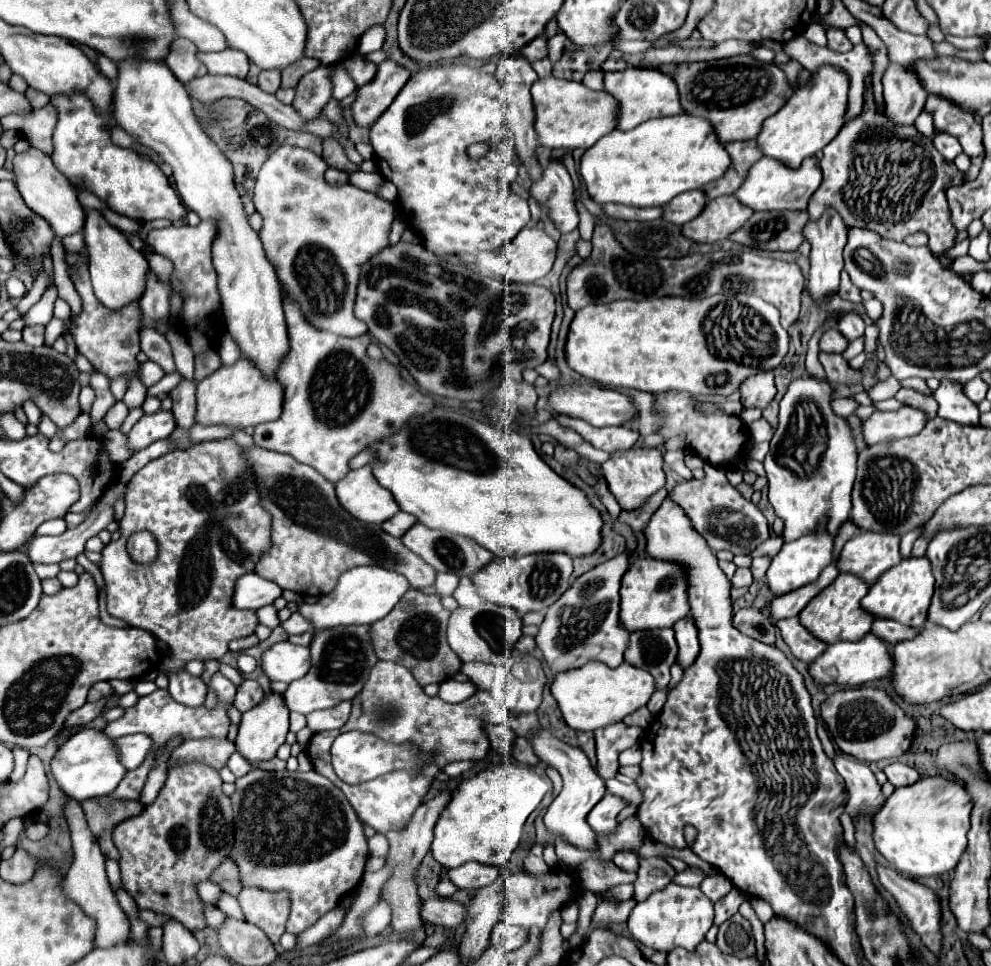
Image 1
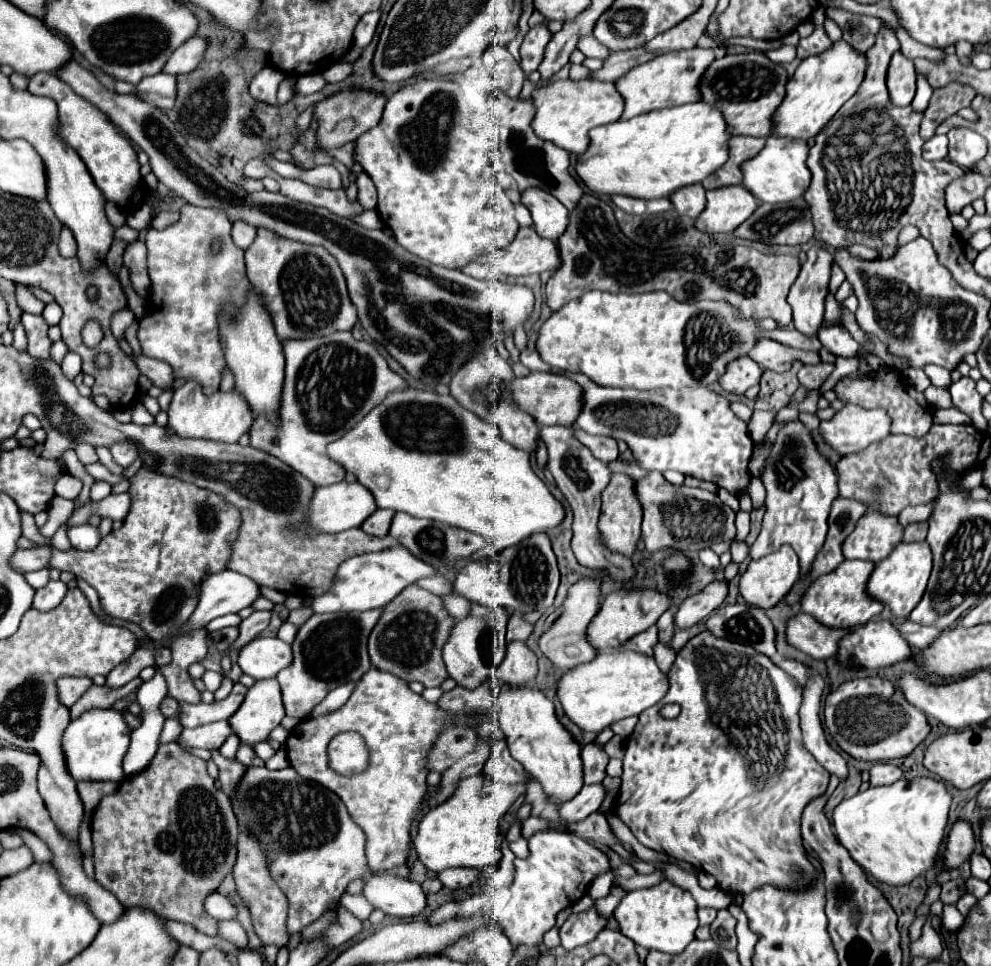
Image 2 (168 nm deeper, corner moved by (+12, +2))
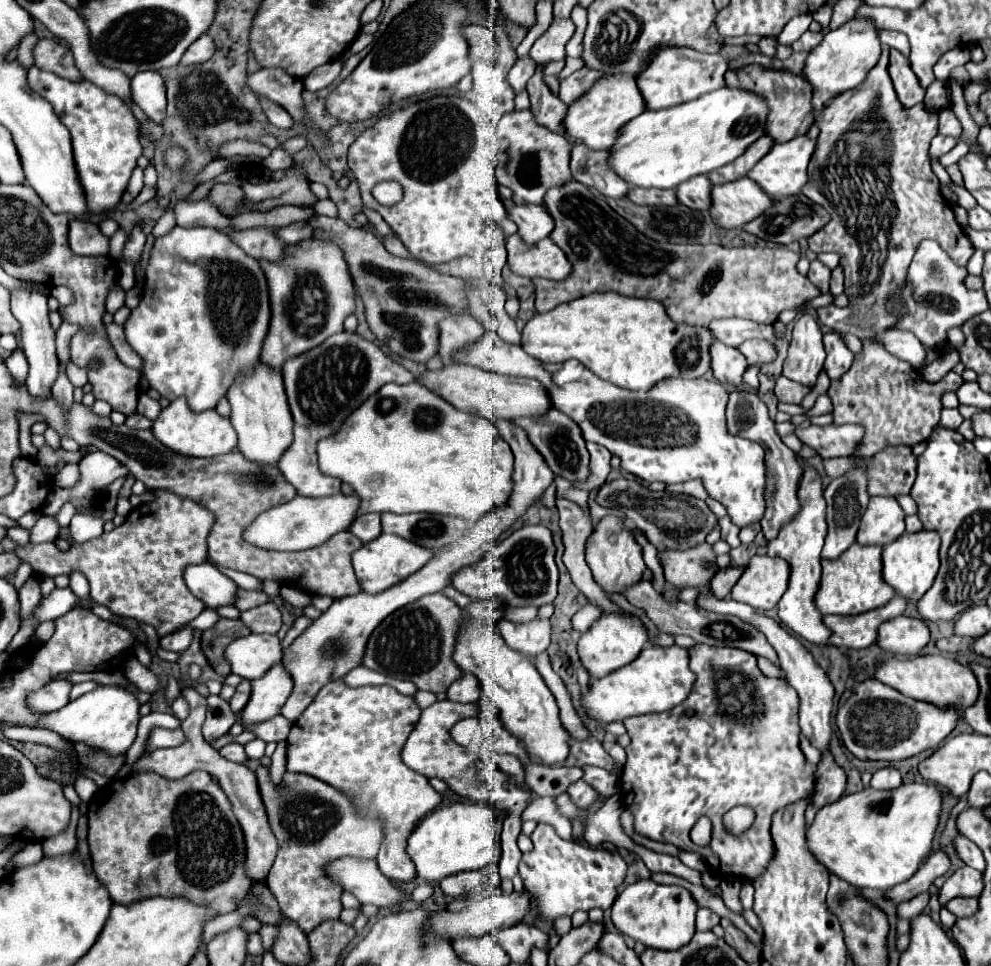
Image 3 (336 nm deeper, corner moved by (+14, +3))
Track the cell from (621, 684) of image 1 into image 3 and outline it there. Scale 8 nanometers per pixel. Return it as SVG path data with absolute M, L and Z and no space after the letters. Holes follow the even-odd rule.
M646 646L638 654L638 658L616 672L594 680L590 690L582 694L582 704L590 718L602 720L604 724L614 720L624 720L628 716L648 714L648 712L664 712L678 706L690 694L696 674L690 670L690 654L686 648L670 646L670 648L654 648Z

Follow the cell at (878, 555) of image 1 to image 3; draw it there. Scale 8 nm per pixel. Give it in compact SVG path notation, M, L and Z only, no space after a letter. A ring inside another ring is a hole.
M876 496L870 500L858 530L858 542L864 546L886 546L904 534L904 510L896 498Z

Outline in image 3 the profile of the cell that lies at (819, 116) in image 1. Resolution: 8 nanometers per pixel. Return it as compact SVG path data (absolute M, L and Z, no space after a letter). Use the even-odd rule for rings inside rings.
M852 18L838 30L830 30L824 36L822 44L818 44L818 48L810 52L804 66L804 78L812 84L814 90L814 98L812 98L814 112L820 112L826 100L838 96L840 92L856 88L866 78L870 68L876 66L878 56L882 54L882 42L878 38L878 32L880 28L874 24L874 20Z

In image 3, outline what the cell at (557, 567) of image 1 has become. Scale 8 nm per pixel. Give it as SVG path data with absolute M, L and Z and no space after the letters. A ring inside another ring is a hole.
M520 526L506 540L498 542L490 552L486 552L480 562L460 568L452 576L450 584L458 592L476 600L488 600L498 596L512 606L550 604L556 598L558 586L558 568L554 562L554 554L556 546L552 540L552 532L546 526Z

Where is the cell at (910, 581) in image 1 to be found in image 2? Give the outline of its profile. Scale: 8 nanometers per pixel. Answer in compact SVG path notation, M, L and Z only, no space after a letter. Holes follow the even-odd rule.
M926 541L920 543L900 543L884 561L880 561L866 585L866 593L884 603L894 617L908 617L908 613L918 605L932 569L932 553Z

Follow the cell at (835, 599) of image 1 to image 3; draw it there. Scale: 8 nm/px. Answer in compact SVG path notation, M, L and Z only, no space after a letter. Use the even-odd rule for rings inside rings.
M852 544L840 558L822 560L822 582L816 594L816 606L822 614L854 616L868 610L876 610L894 598L894 590L882 578L882 548Z

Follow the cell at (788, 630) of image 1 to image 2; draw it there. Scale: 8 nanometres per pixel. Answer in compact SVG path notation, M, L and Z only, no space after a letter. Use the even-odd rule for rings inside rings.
M798 613L786 619L786 639L796 649L804 651L814 659L828 659L836 655L838 641L850 631L842 629L826 629L824 625L812 621L806 613Z

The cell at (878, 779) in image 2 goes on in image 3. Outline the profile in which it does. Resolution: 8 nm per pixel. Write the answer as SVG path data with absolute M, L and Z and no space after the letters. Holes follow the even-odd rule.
M882 768L872 776L870 786L876 790L894 790L902 784L902 776L898 770L894 768Z

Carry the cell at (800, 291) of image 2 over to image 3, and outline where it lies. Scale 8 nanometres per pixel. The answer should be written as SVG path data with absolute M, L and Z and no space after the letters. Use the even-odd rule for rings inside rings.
M810 314L800 316L792 330L788 358L784 360L784 376L792 382L814 388L824 370L824 358L826 352L818 322Z

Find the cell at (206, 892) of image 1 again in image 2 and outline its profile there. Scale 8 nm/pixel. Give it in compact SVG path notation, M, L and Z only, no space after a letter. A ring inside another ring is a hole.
M210 893L204 901L204 909L210 917L214 919L234 919L236 917L236 909L234 905L220 893Z

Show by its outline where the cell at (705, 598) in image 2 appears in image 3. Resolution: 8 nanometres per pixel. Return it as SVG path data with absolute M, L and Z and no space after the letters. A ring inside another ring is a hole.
M728 566L728 568L720 570L720 572L714 576L714 580L712 580L712 590L714 590L714 594L716 594L718 598L728 596L730 590L732 590L732 586L738 582L738 578L742 576L744 570L746 570L744 566Z

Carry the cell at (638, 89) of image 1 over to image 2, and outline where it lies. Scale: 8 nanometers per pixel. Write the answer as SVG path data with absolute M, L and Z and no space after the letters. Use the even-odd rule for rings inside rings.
M722 43L714 49L692 47L686 51L664 53L636 69L630 69L628 73L624 73L622 77L618 77L614 81L618 93L624 99L624 113L620 119L630 119L630 117L650 113L656 109L666 109L666 107L676 107L676 105L684 105L690 101L698 101L700 93L696 91L696 83L700 81L700 75L704 73L708 63L712 63L718 57L724 57L726 51L728 51L726 43Z

